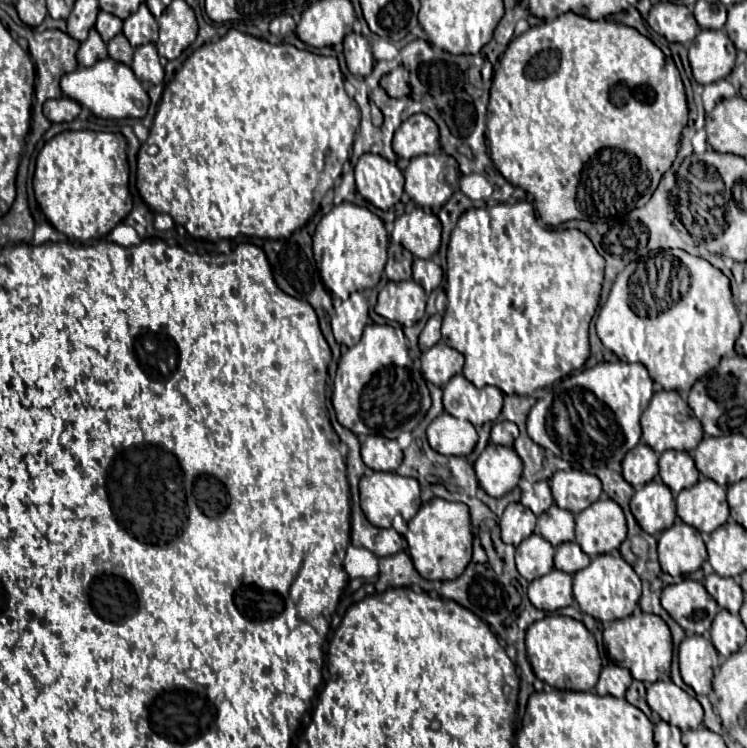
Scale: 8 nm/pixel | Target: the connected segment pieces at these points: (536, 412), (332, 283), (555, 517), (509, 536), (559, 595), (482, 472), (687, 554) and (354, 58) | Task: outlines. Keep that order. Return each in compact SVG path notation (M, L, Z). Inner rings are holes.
M602 362L594 368L582 370L578 374L570 374L556 382L546 396L538 398L528 414L528 436L542 448L552 454L564 458L566 462L582 466L586 472L598 466L606 466L610 460L622 460L630 448L634 448L640 440L640 416L646 410L652 398L652 378L642 364L626 364L626 362Z
M352 202L334 206L316 226L312 240L314 252L320 256L322 282L330 294L346 300L350 292L374 288L380 282L386 264L388 232L384 228L384 222L368 208L356 206Z
M552 504L546 512L538 516L536 532L544 536L552 546L570 542L574 540L574 514L570 510Z
M520 502L508 504L500 518L502 540L512 546L518 546L524 538L528 538L534 532L534 526L536 526L536 516Z
M552 568L548 574L536 578L528 586L528 598L538 610L556 612L574 602L572 576Z
M488 444L474 464L480 486L490 496L504 496L518 486L522 476L522 460L512 446Z
M676 520L674 526L658 536L657 552L662 570L674 578L696 572L706 560L706 546L700 532L682 520Z
M348 34L344 38L344 56L346 56L348 70L354 76L368 76L374 68L370 42L362 34Z

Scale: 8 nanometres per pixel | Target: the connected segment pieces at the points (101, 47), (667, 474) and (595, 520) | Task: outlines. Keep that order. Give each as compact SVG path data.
M92 28L90 36L80 44L80 48L76 52L76 60L80 66L94 66L98 60L104 60L104 58L108 58L106 44L98 36L98 30Z
M668 450L660 456L658 465L662 482L672 490L674 496L680 490L690 488L698 482L700 472L698 472L698 468L696 468L696 464L688 452Z
M602 498L576 514L576 542L588 556L610 554L626 538L626 518L622 508Z

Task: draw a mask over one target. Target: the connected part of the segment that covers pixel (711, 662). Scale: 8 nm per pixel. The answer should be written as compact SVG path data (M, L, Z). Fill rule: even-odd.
M686 636L678 648L682 680L696 694L712 692L714 666L718 664L718 652L704 636Z

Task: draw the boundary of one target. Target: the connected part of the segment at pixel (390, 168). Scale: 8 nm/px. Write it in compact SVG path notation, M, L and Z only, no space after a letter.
M362 154L356 168L358 192L376 208L388 210L400 202L404 192L404 176L396 164L376 154Z

